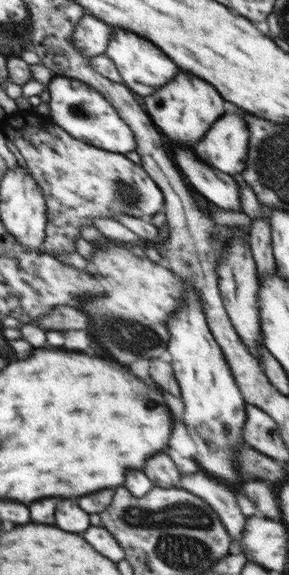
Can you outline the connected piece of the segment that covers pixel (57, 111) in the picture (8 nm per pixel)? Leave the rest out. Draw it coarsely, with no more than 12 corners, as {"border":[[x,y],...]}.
{"border":[[53,76],[49,118],[111,153],[135,151],[108,99],[78,79]]}

